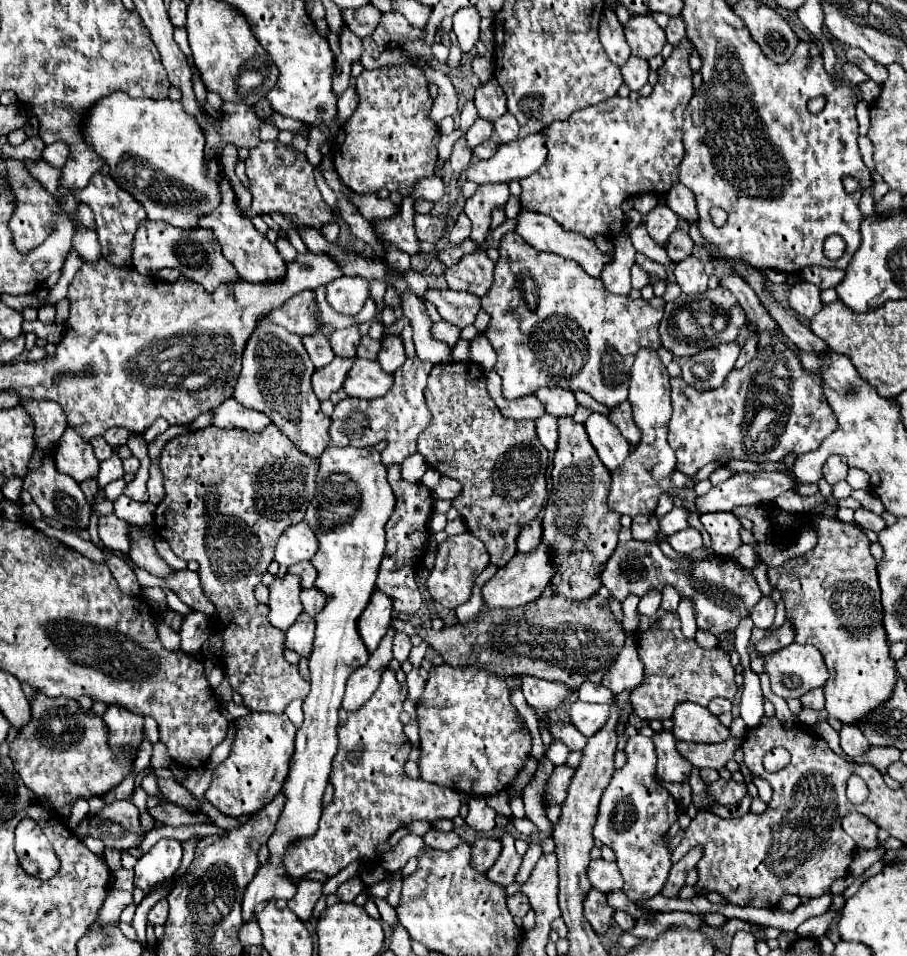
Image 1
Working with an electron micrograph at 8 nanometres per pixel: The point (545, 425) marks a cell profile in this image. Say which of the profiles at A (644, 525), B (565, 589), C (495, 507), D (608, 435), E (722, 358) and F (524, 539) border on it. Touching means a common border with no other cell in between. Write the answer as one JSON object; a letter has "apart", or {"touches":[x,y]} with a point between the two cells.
{"A":"apart","B":{"touches":[558,436]},"C":{"touches":[540,441]},"D":"apart","E":"apart","F":"apart"}

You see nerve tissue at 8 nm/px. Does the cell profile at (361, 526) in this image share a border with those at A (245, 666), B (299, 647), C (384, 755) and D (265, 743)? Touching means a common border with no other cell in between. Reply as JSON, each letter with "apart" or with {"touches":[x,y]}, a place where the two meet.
{"A":{"touches":[315,488]},"B":{"touches":[313,637]},"C":{"touches":[297,840]},"D":{"touches":[290,759]}}

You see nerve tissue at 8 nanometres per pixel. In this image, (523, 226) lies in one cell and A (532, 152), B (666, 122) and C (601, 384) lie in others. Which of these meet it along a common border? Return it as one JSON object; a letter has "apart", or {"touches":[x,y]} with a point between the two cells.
{"A":"apart","B":{"touches":[558,223]},"C":{"touches":[556,254]}}

